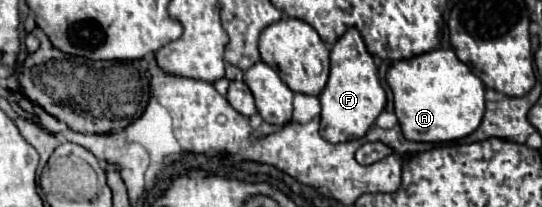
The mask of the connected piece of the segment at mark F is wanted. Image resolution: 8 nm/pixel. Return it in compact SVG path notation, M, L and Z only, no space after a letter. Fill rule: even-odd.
M348 29L348 33L344 33L330 51L330 77L320 93L320 135L330 143L362 139L386 107L386 93L380 84L378 69L360 33L356 29Z

